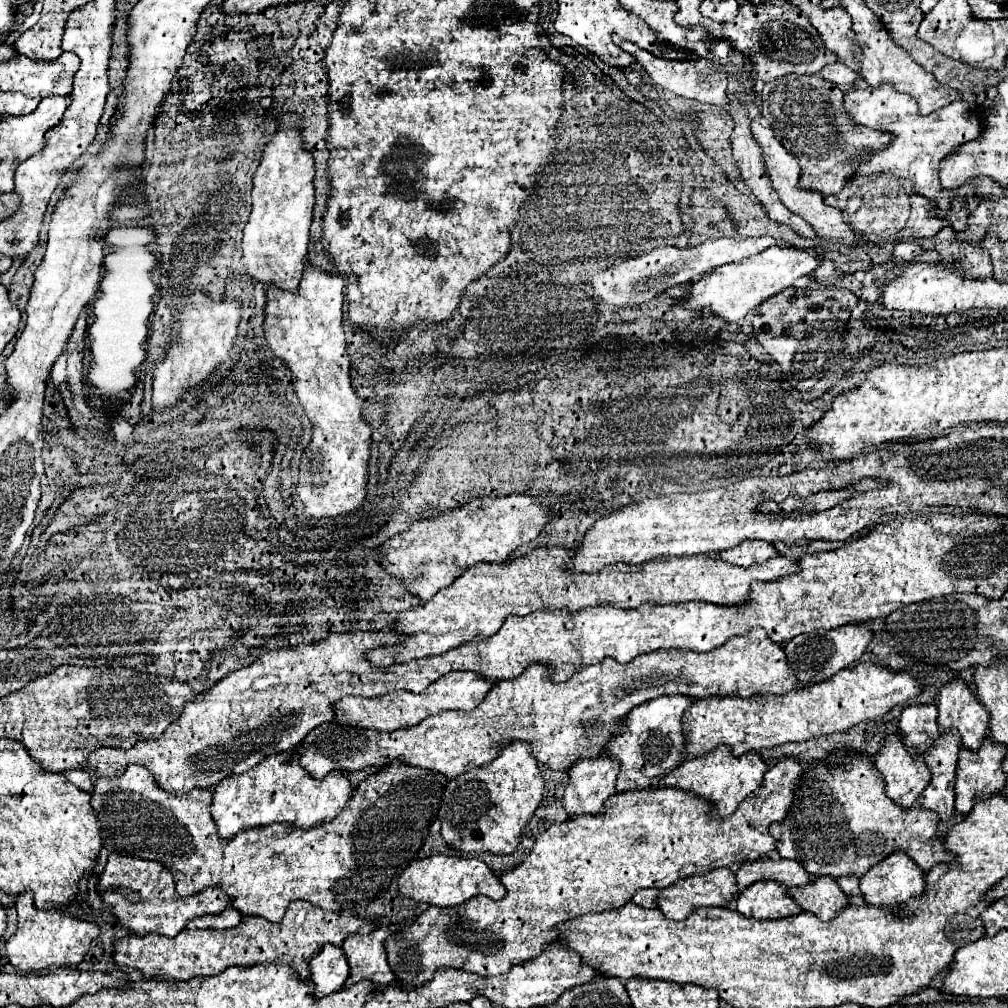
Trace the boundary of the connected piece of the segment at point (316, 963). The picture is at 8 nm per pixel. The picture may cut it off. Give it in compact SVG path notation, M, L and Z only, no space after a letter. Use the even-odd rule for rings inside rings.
M326 944L310 960L310 980L314 982L314 998L324 998L336 990L342 990L348 978L348 962L342 948Z

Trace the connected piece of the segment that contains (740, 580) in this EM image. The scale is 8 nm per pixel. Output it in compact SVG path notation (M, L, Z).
M540 546L528 552L526 556L520 556L516 560L510 560L510 564L478 564L476 568L468 568L456 584L440 590L430 602L420 604L414 610L406 610L398 614L398 632L408 634L410 638L404 644L394 644L394 646L380 646L378 650L368 652L368 660L376 666L390 666L396 662L410 662L418 658L426 658L432 654L442 654L450 650L452 646L460 646L468 640L472 640L476 634L480 636L492 636L500 630L508 614L524 616L536 610L568 610L568 612L578 612L584 608L594 608L594 606L614 606L614 608L638 608L642 604L674 604L674 602L690 602L690 600L702 600L702 602L712 602L712 604L724 604L724 606L740 606L748 604L750 596L750 584L754 580L778 580L780 576L788 576L792 572L798 572L798 564L784 558L784 556L774 556L762 564L752 564L750 568L740 568L740 566L730 566L724 564L718 556L718 552L708 552L708 554L694 554L694 556L680 556L680 558L656 558L644 564L628 566L628 564L612 564L604 568L602 572L596 574L586 574L586 572L574 572L572 568L566 566L568 560L572 560L574 552L568 548L560 546Z

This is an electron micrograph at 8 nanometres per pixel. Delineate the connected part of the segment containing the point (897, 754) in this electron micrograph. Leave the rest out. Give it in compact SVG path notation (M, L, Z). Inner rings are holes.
M892 734L886 738L874 766L884 778L886 794L900 808L914 808L918 794L928 786L930 780L924 758L910 758L900 736Z

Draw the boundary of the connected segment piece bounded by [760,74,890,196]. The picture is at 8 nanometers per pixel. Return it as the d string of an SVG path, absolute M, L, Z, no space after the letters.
M788 74L770 80L762 88L762 104L766 120L776 120L776 136L780 144L786 146L790 154L800 160L802 174L798 186L804 190L816 190L826 194L836 194L844 188L852 176L852 156L862 150L876 150L890 144L886 132L872 132L870 128L860 128L844 116L842 90L818 74Z

